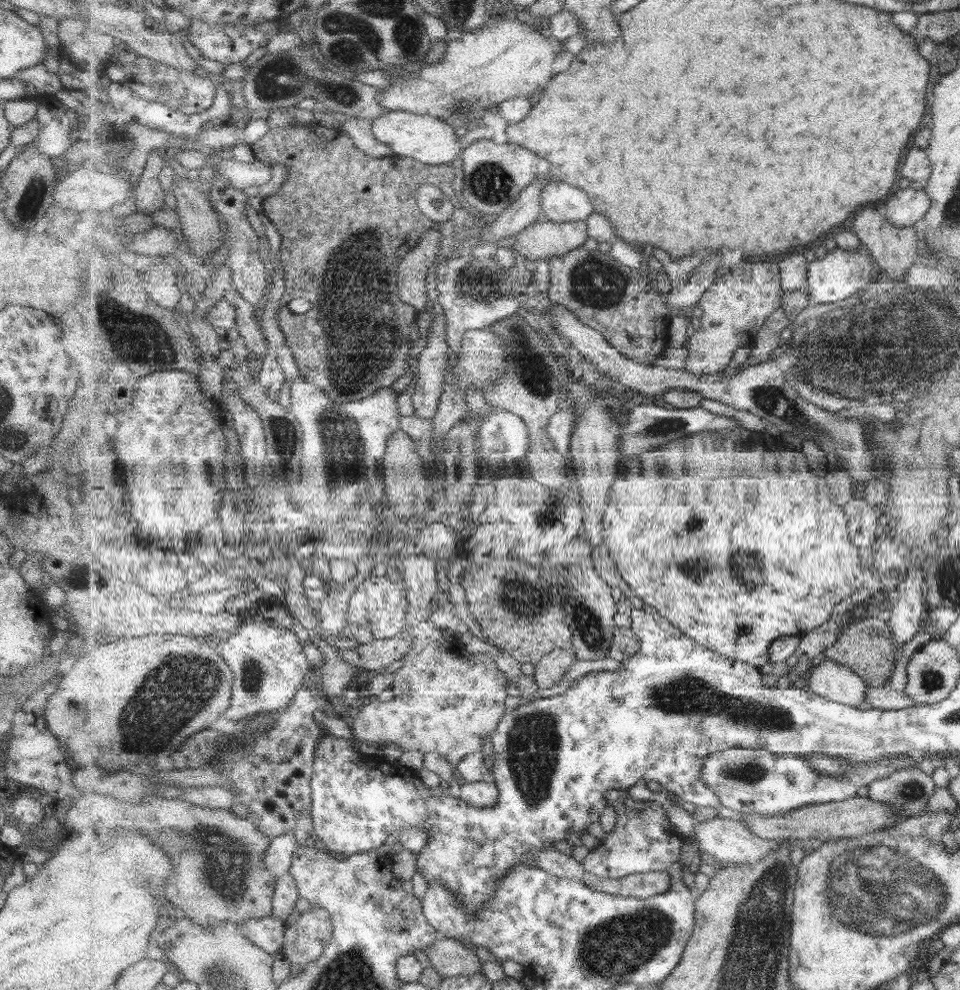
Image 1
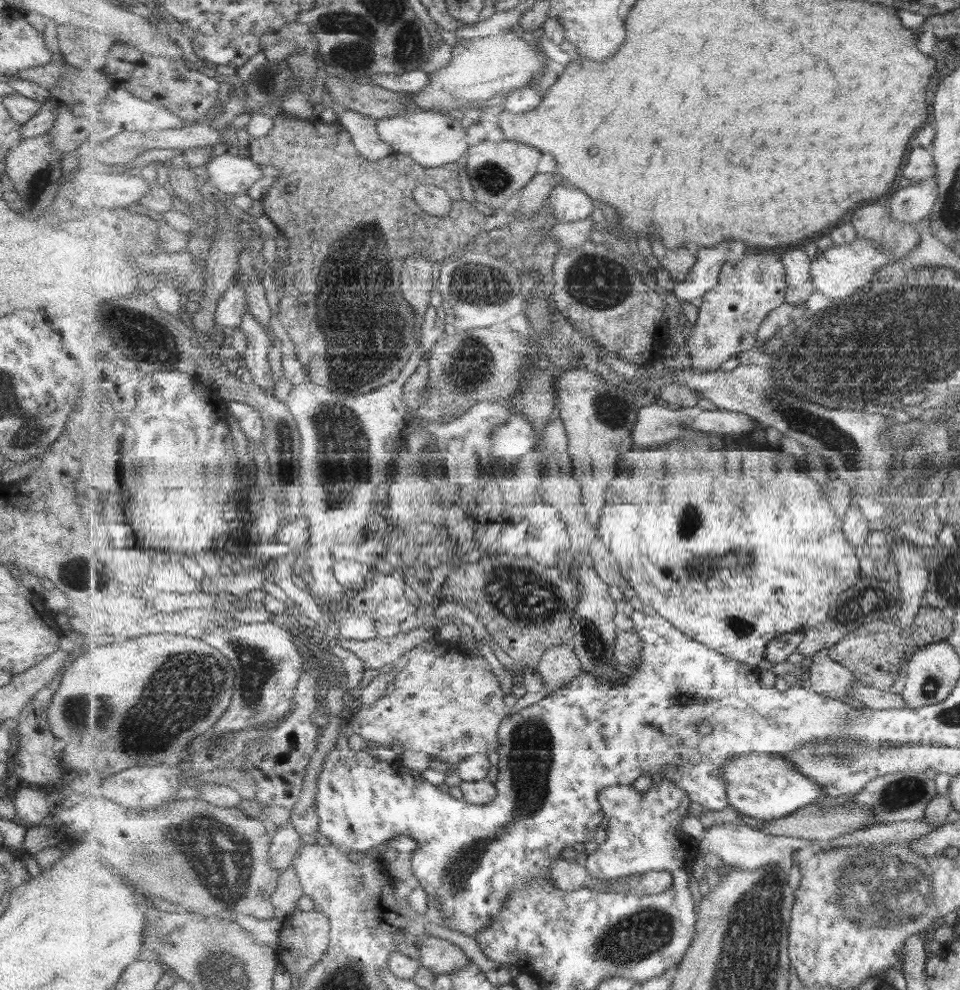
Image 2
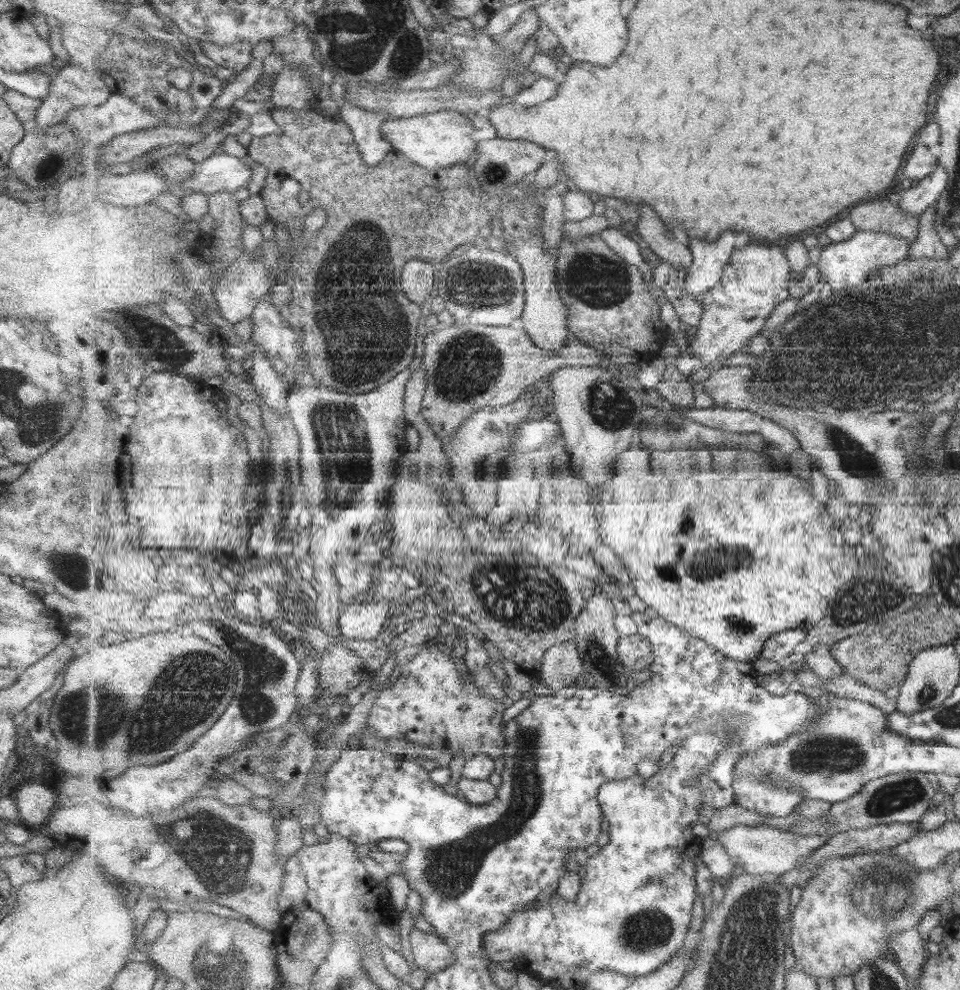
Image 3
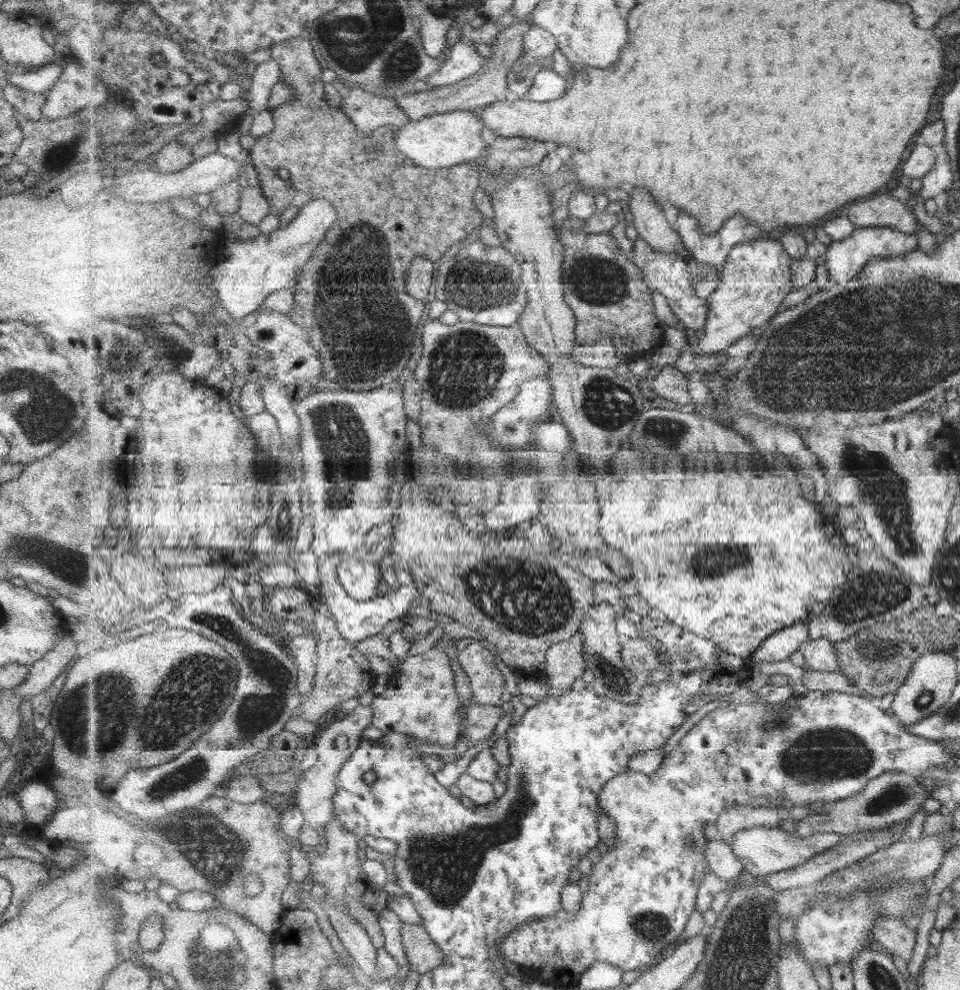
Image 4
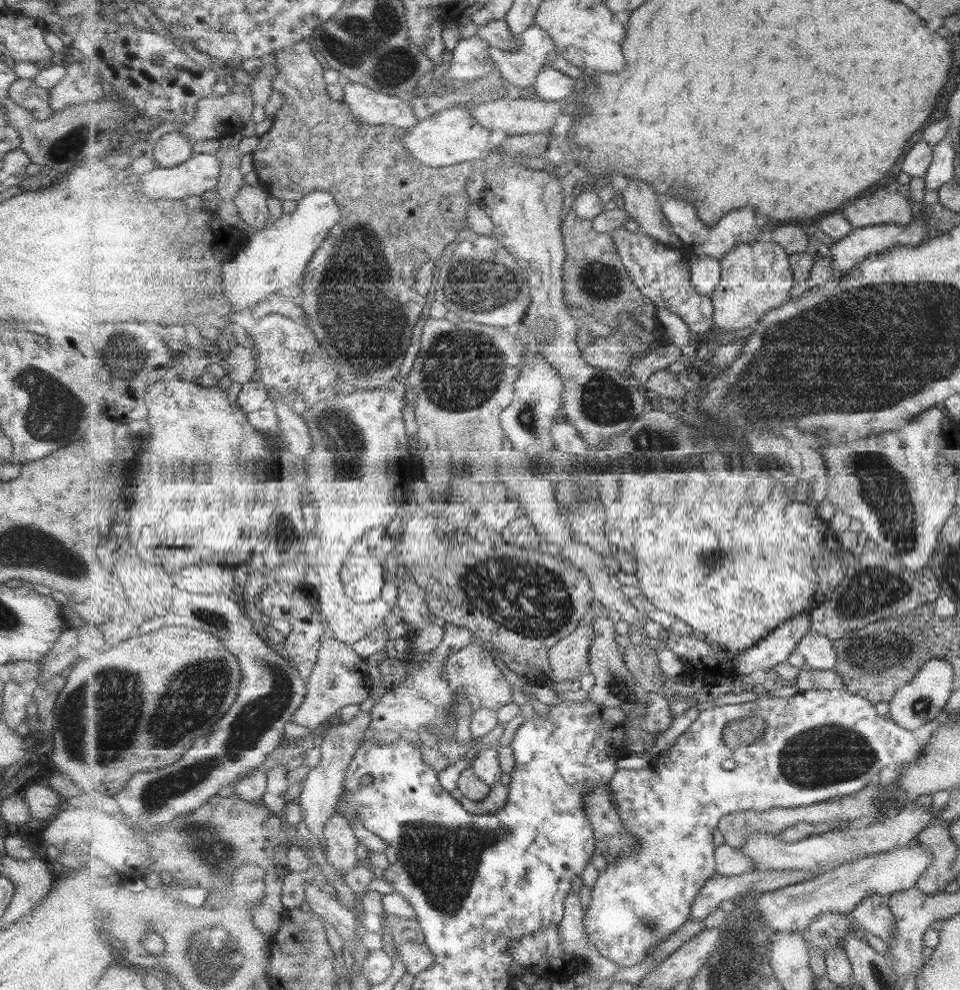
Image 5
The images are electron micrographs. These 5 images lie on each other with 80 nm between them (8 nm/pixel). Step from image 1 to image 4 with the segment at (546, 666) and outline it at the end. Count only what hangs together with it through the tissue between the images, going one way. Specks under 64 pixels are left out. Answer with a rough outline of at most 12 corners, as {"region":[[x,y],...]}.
{"region":[[584,634],[554,644],[544,679],[569,689],[588,668]]}

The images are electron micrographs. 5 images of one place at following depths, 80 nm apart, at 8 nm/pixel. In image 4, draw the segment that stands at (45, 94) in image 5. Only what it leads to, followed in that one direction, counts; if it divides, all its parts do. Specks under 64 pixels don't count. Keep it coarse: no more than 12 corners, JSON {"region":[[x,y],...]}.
{"region":[[9,84],[4,99],[27,121],[41,119],[45,94]]}

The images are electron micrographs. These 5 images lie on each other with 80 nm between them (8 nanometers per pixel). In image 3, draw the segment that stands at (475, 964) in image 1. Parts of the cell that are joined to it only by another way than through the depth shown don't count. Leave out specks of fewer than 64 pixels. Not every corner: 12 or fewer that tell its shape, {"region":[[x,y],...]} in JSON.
{"region":[[414,926],[416,968],[435,973],[457,964],[438,935]]}

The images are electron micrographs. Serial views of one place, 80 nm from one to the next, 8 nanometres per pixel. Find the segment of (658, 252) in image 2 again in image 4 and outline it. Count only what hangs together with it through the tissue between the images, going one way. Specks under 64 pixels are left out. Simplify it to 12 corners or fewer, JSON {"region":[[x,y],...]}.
{"region":[[645,188],[629,192],[630,220],[657,252],[692,255]]}

